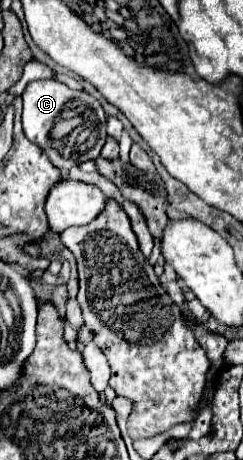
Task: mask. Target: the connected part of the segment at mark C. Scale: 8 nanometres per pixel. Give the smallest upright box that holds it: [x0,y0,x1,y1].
[22,80,106,174]

